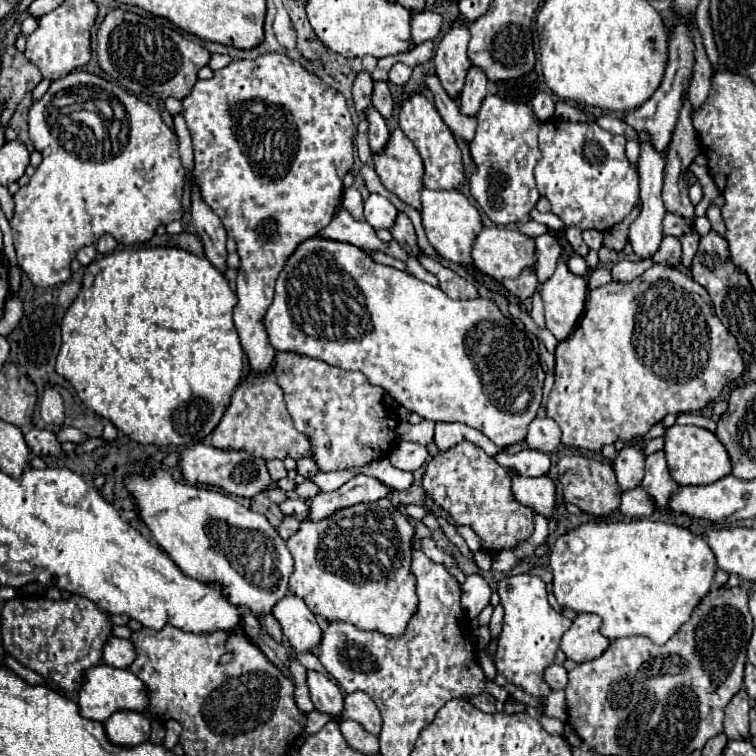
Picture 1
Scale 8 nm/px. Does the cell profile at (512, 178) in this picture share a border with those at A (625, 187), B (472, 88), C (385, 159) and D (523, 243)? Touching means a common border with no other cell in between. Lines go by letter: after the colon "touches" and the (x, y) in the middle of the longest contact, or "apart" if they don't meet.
A: touches (537, 161)
B: touches (480, 106)
C: apart
D: touches (504, 225)

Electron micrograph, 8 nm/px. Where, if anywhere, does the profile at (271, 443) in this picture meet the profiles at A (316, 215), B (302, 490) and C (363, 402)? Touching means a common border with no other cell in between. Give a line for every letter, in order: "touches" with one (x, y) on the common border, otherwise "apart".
A: touches (260, 373)
B: apart
C: touches (289, 413)

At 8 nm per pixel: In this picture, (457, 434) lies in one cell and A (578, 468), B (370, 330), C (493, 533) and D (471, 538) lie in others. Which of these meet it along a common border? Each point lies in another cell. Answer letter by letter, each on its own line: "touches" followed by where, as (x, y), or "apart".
A: apart
B: touches (474, 429)
C: touches (472, 443)
D: apart

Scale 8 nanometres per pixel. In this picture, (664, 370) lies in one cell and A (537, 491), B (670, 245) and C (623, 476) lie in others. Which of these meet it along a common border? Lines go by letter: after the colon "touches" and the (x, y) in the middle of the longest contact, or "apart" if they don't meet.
A: apart
B: touches (665, 264)
C: touches (633, 445)

